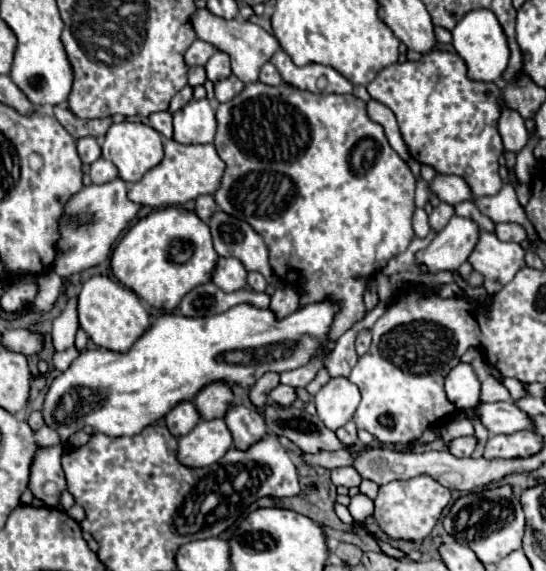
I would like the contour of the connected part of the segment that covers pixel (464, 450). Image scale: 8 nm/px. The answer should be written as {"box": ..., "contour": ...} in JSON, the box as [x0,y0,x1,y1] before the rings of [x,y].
{"box":[445,436,477,458],"contour":[[[473,436],[455,438],[455,440],[451,440],[451,442],[445,442],[447,450],[449,450],[453,456],[457,456],[457,458],[461,458],[461,456],[471,456],[473,450],[475,450],[475,444],[477,444],[477,440],[475,440]]]}

